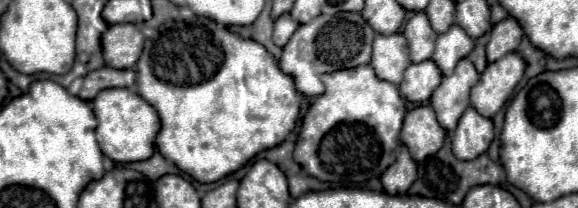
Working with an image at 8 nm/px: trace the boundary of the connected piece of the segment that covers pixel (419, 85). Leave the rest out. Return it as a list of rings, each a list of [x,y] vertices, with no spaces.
[[[424,60],[424,64],[410,64],[406,68],[398,90],[410,102],[428,102],[440,80],[442,72],[436,68],[436,64],[432,64],[432,60]]]

